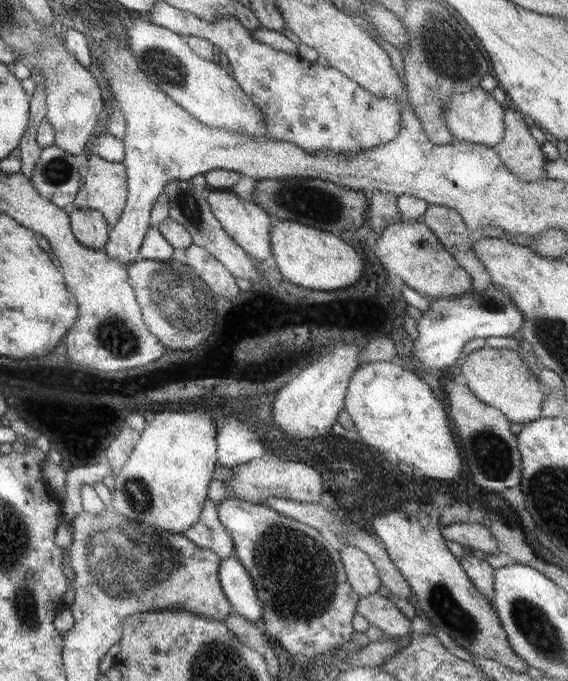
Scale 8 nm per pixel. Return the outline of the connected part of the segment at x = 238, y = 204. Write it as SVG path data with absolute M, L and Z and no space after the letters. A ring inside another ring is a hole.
M206 190L206 200L212 214L224 230L248 253L253 259L263 263L268 257L272 257L272 244L270 244L270 231L272 231L272 218L268 213L256 205L256 203L242 202L231 190Z

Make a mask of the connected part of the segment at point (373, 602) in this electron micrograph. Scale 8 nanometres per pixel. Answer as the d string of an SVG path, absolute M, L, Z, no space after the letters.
M378 592L361 597L356 610L371 625L383 630L386 637L406 636L411 630L411 620L392 601Z

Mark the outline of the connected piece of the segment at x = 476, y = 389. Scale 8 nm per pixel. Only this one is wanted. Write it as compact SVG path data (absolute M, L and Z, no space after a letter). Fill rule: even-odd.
M484 346L468 354L465 359L460 369L466 377L466 385L476 398L498 408L510 422L516 424L527 424L541 417L545 387L540 382L540 376L515 351Z

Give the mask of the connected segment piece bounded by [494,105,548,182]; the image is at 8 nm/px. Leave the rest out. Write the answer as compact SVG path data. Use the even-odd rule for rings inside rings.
M506 105L503 121L504 138L500 144L496 144L494 150L506 168L524 182L548 178L544 171L547 159L541 145L532 137L528 128L530 122L524 114Z

